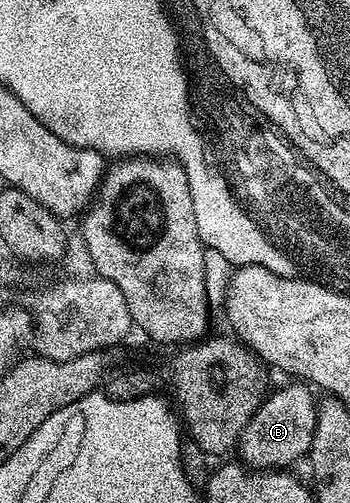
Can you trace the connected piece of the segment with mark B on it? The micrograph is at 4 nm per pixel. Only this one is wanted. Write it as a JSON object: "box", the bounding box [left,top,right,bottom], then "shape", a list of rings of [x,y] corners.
{"box":[246,384,317,471],"shape":[[[291,384],[295,385],[287,385],[276,393],[274,390],[251,416],[251,422],[248,423],[251,428],[251,461],[246,465],[248,469],[283,471],[291,467],[294,461],[302,457],[304,460],[310,454],[317,423],[317,397],[306,384]]]}

